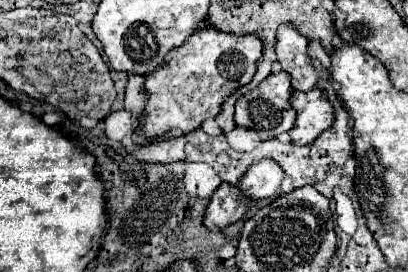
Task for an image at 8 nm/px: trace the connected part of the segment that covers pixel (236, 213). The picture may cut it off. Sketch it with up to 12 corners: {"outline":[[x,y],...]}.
{"outline":[[221,184],[205,208],[203,226],[221,230],[245,218],[249,200]]}

